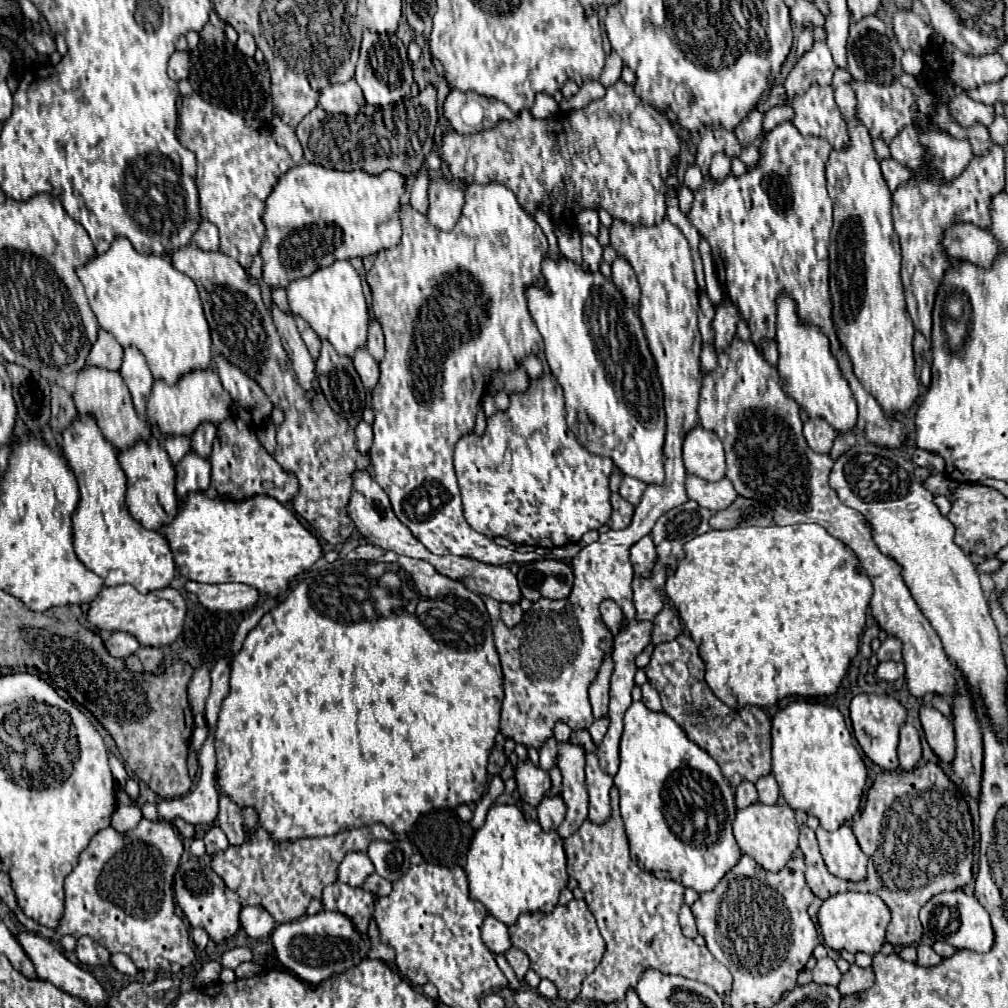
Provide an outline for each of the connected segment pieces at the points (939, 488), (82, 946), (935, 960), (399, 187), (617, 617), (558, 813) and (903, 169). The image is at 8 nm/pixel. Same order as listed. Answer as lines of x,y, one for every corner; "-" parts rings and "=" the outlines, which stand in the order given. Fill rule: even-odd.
936,474
936,476
930,476
924,486
926,486
934,496
938,496
938,494
948,494
948,484
950,484
950,480
948,480
944,474
=
88,936
78,940
76,956
86,966
106,966
106,964
110,964
110,952
106,948
102,948
98,942
90,940
=
926,944
916,946
916,964
920,964
920,966
936,966
940,962
942,962
942,958
932,950
932,946
926,946
=
310,162
290,168
266,198
262,280
270,288
286,288
290,280
310,276
314,266
322,268
334,260
364,258
398,246
402,236
400,198
406,194
406,182
408,178
394,170
374,176
362,170
338,172
=
604,600
600,604
600,616
604,620
604,624
612,630
612,634
616,634
620,630
622,624
622,610
618,608
618,604
614,604
614,600
=
560,796
544,798
538,804
538,824
542,826
544,832
556,830
562,824
564,814
566,814
566,806
564,806
564,800
=
894,158
882,160
880,166
882,166
882,174
884,174
884,180
888,182
890,192
896,192
898,186
904,186
904,184
908,184
912,178
916,178
916,172
914,172
912,168
896,162

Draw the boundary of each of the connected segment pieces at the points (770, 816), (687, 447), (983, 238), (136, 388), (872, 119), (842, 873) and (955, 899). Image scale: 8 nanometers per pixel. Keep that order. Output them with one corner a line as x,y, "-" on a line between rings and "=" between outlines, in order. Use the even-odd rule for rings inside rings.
752,804
744,810
738,810
734,818
734,838
740,850
752,856
762,868
770,872
780,872
786,862
790,860
792,852
798,848
800,828
795,818
795,811
790,806
766,806
766,804
=
702,426
690,430
684,440
684,466
688,474
700,476
708,482
722,480
726,462
718,436
714,436
714,432
706,432
=
954,224
944,234
944,248
950,258
968,260
982,268
990,268
1000,248
990,230
974,224
=
126,348
124,350
124,362
122,362
122,368
120,368
120,376
124,378
124,382
130,390
136,412
140,416
144,416
146,400
152,392
154,378
150,374
150,368
148,368
142,352
138,352
138,348
=
898,80
890,84
874,84
874,82
856,82
856,96
858,96
858,118
866,124
872,138
882,138
886,144
908,124
916,118
922,118
920,112
912,112
910,104
914,104
914,96
908,88
904,88
=
846,824
836,832
816,828
816,838
830,874
854,882
866,878
866,856
=
952,890
932,896
920,910
920,922
924,926
924,934
930,940
946,942
958,950
966,948
974,952
986,952
994,944
994,930
988,912
980,906
980,902
974,896
968,896
962,890

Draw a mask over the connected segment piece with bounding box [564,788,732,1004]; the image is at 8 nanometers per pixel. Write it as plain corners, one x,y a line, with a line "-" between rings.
610,790
612,818
598,826
586,820
576,834
564,840
568,874
578,880
584,900
594,914
600,934
606,940
606,954
600,966
582,982
582,1000
622,1002
628,988
636,988
644,970
678,974
712,986
720,996
732,988
730,970
706,950
686,938
678,924
678,912
684,902
684,886
674,880
658,880
654,874
638,868
630,858
624,824
618,812
618,790

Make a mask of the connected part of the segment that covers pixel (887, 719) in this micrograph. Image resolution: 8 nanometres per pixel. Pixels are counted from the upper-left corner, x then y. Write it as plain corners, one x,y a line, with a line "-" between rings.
859,694
850,703
850,720
854,728
854,736
864,750
864,754
884,770
898,768
898,732
906,722
906,708
888,694

